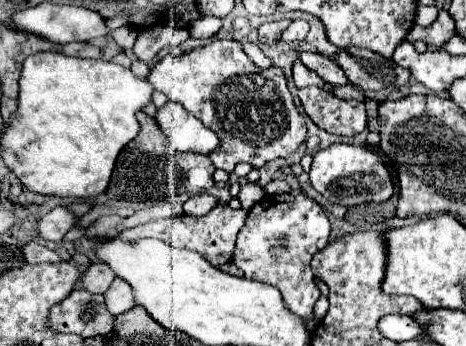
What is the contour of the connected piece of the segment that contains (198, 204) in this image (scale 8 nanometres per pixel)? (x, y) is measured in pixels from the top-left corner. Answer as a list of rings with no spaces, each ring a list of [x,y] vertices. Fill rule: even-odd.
[[[201,193],[201,195],[195,195],[183,203],[183,213],[193,215],[193,217],[201,217],[201,215],[207,215],[217,205],[219,205],[217,197],[209,195],[209,193]]]

